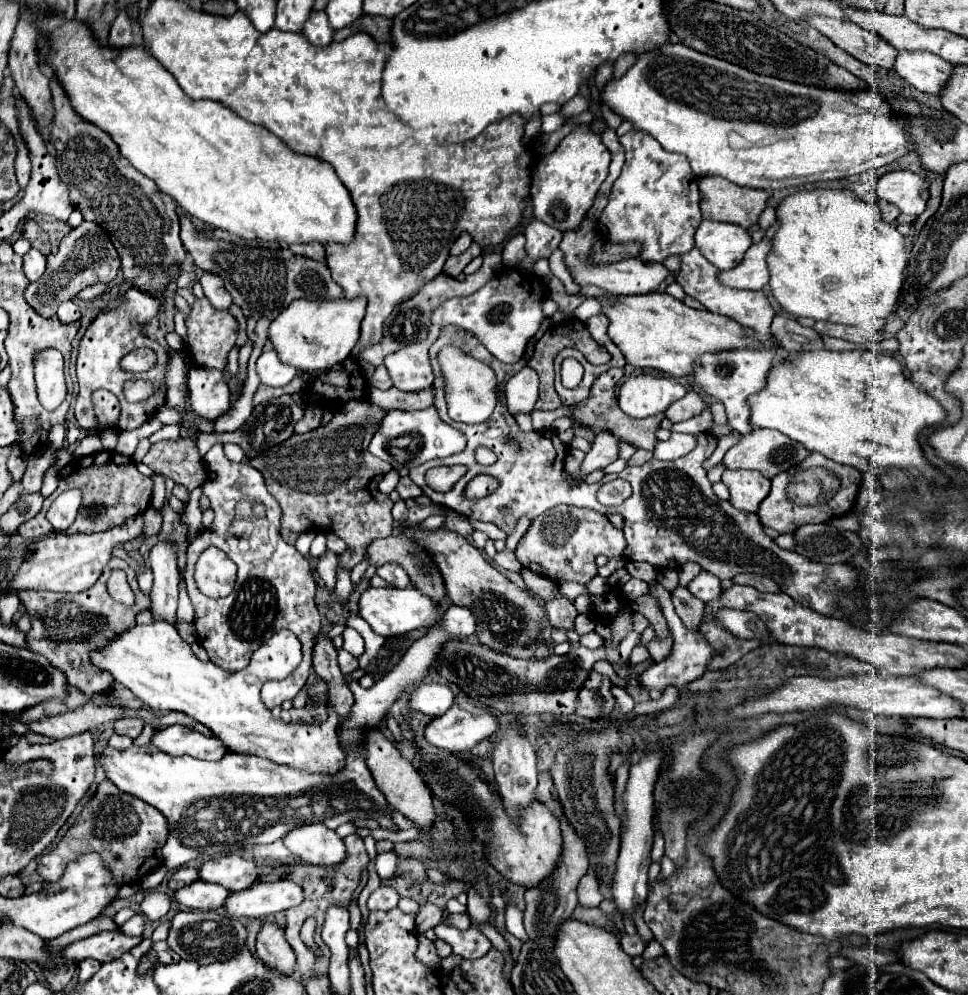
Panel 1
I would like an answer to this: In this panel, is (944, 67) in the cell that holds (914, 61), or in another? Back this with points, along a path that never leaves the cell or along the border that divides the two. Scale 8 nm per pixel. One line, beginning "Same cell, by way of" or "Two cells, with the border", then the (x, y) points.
Same cell, by way of (932, 62)

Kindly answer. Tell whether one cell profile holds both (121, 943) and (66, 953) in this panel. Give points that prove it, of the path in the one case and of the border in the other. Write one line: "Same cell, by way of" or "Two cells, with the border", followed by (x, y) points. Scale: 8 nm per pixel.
Same cell, by way of (90, 950)

